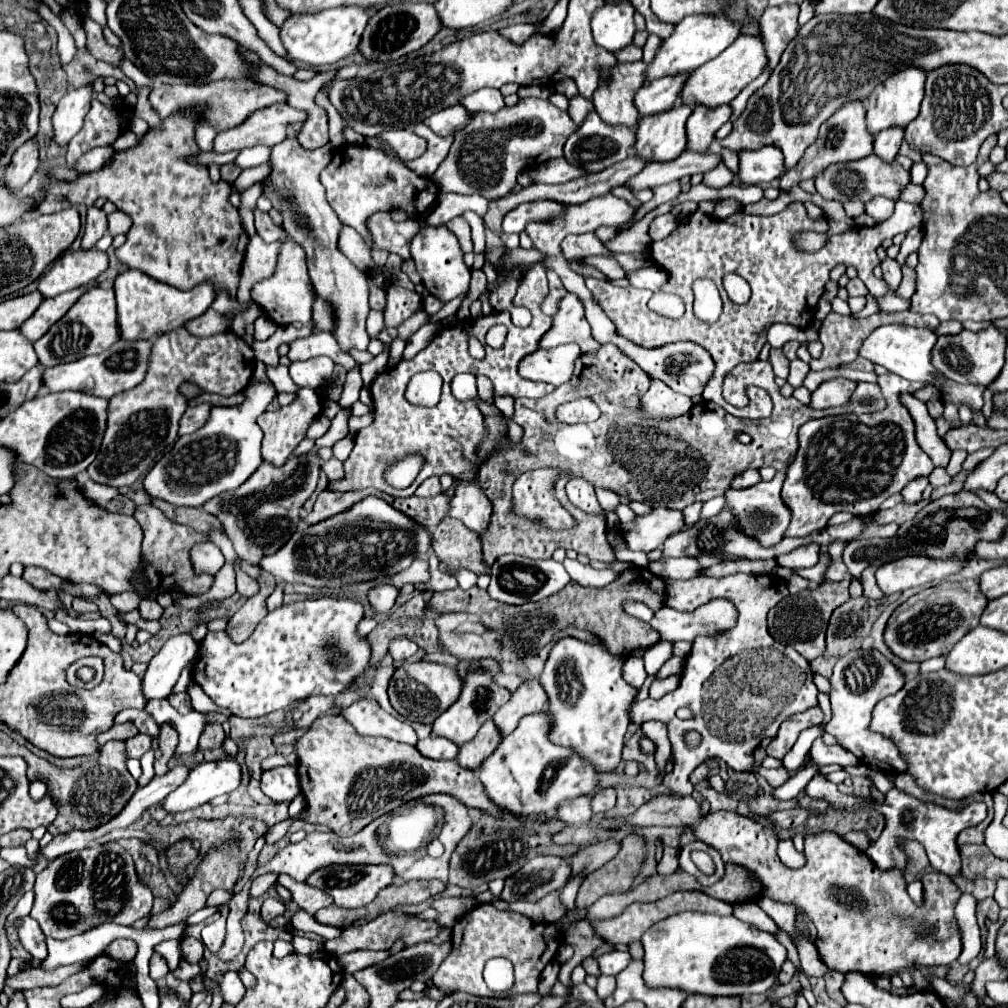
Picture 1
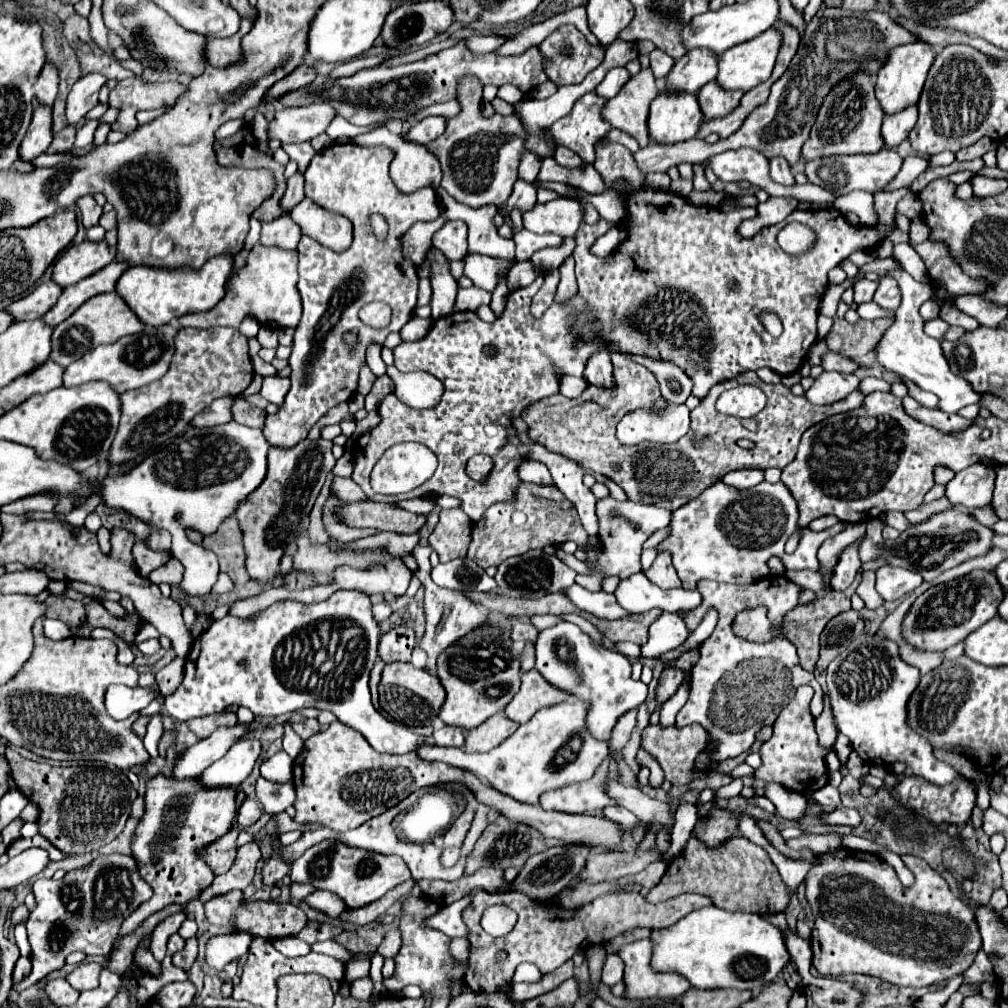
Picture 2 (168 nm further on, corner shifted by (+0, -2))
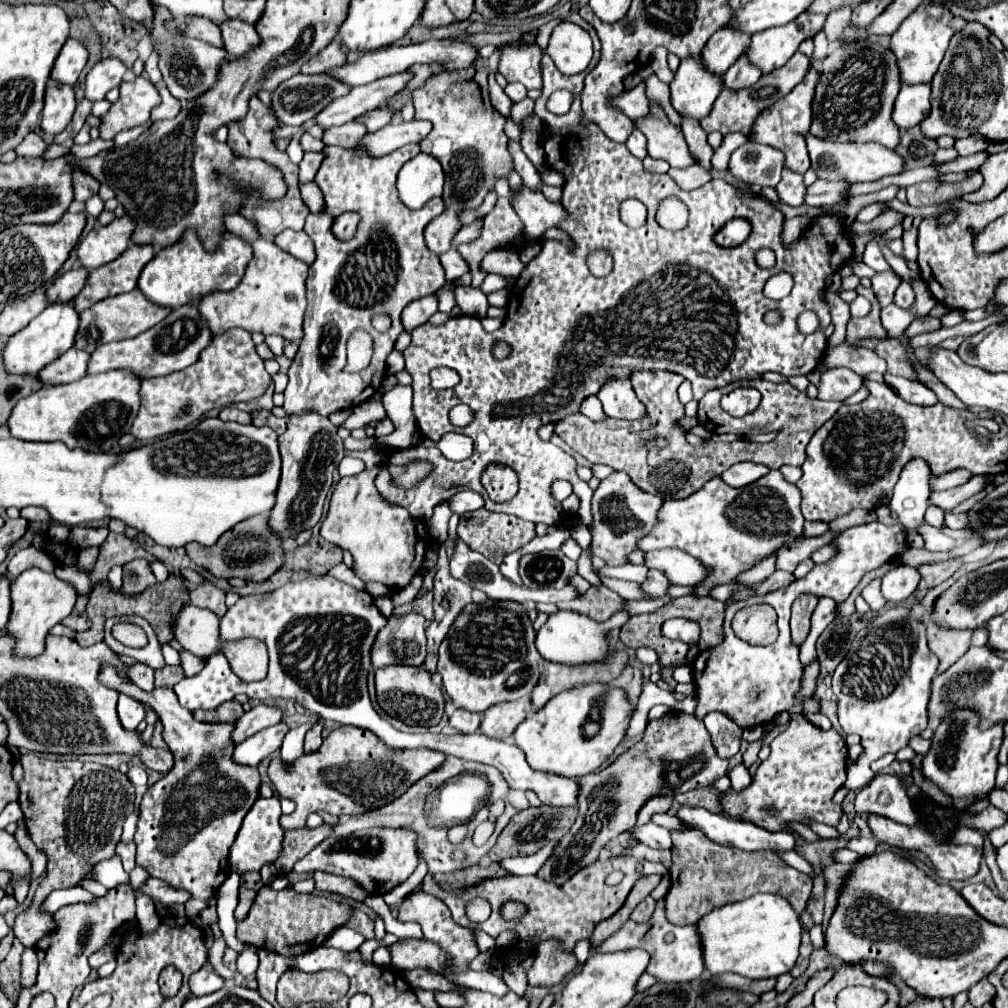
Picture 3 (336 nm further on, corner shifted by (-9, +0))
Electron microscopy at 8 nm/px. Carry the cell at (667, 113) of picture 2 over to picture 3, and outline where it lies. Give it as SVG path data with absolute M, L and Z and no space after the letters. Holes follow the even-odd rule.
M684 58L674 74L670 90L672 106L678 114L702 120L710 114L722 90L722 76L710 72L700 58Z

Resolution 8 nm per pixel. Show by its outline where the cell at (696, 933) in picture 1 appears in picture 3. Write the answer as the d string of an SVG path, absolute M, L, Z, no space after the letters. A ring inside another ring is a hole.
M754 894L742 902L726 904L698 922L702 936L704 966L712 976L734 972L752 980L778 978L790 972L798 958L802 924L786 898L776 894Z

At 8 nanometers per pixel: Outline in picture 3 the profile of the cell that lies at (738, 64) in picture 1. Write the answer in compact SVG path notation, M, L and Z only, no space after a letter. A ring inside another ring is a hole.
M804 12L786 26L762 30L762 34L752 36L752 44L746 56L754 66L762 70L762 74L768 74L786 64L804 40L814 38L824 28L824 22L826 22L824 14Z

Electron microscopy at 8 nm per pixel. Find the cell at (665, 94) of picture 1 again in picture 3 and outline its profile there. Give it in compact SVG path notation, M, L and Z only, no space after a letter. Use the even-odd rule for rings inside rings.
M730 26L720 28L704 46L702 56L706 68L714 74L724 74L740 54L750 46L750 34L738 34L738 30L730 30Z

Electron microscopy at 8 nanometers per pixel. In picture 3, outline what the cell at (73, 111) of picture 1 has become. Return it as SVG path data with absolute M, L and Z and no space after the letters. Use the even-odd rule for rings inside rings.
M118 58L98 60L86 76L86 98L92 102L102 100L108 90L120 86L124 72L126 72L126 64Z

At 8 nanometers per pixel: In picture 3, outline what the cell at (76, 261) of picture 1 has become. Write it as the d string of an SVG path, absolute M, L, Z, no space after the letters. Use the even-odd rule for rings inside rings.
M124 214L114 218L106 226L96 226L78 248L78 262L86 270L96 270L112 260L116 260L130 244L130 236L136 228L134 218Z

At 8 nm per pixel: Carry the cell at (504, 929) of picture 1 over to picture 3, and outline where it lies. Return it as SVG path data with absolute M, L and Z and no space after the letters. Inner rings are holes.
M610 856L608 860L596 860L592 862L592 866L586 866L582 870L578 870L568 882L564 884L554 884L554 882L546 882L538 876L502 876L502 878L486 878L482 882L478 882L476 886L470 886L464 890L464 894L460 896L454 896L450 892L446 892L440 884L436 884L436 880L432 878L432 874L428 872L422 880L422 890L440 898L452 912L452 918L462 924L462 926L468 926L468 928L478 928L478 930L484 930L486 934L490 936L498 936L500 932L504 930L516 930L518 934L518 940L532 940L532 944L536 946L538 942L546 940L546 938L556 938L556 940L562 940L568 948L574 948L574 944L582 938L590 938L592 936L592 930L594 926L600 922L600 920L606 920L608 916L612 916L626 900L628 892L632 890L634 882L642 876L642 874L654 874L656 872L656 864L654 862L642 862L638 864L636 858L632 856ZM614 870L620 870L624 872L624 878L620 884L616 886L606 886L606 876ZM472 898L486 898L492 906L492 914L486 922L482 924L472 924L468 918L466 918L466 912L464 912L464 906L468 900ZM506 902L520 902L524 904L528 910L524 914L522 920L518 922L510 922L510 920L504 920L502 914L500 914L500 908L506 904Z

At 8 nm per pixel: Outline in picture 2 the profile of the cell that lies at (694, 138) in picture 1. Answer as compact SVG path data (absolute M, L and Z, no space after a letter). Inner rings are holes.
M713 80L709 84L705 84L697 94L701 112L703 112L703 122L731 114L737 108L741 96L743 96L741 90L723 90Z

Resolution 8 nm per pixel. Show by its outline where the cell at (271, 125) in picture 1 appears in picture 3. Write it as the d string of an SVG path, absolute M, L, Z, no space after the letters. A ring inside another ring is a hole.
M402 72L402 74L378 78L364 86L354 86L350 90L350 94L336 98L330 106L326 106L316 116L316 122L322 128L330 128L330 126L346 124L346 122L354 120L356 116L362 116L376 108L382 108L382 106L386 106L386 102L390 98L394 98L398 92L402 92L406 88L410 78L412 78L410 72Z

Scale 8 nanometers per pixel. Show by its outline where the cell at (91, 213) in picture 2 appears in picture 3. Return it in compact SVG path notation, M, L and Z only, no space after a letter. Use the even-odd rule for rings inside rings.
M74 164L74 198L84 202L92 194L98 194L98 188L100 188L100 182L90 178L90 174L84 174L84 170L78 164Z

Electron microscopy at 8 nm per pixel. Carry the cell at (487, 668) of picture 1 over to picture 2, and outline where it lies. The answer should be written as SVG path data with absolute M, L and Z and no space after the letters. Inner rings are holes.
M485 626L469 636L461 638L457 644L447 648L437 660L437 676L447 692L447 700L441 706L439 718L461 730L471 730L483 724L493 714L501 712L515 692L519 690L519 660L513 654L509 640L509 626L499 630L495 626Z

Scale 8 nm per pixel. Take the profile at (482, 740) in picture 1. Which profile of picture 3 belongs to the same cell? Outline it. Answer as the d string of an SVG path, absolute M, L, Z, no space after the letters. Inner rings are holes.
M530 696L518 698L518 702L500 702L498 706L490 706L490 710L486 710L480 730L490 738L506 740L514 734L516 726L528 716L528 712L534 712Z

